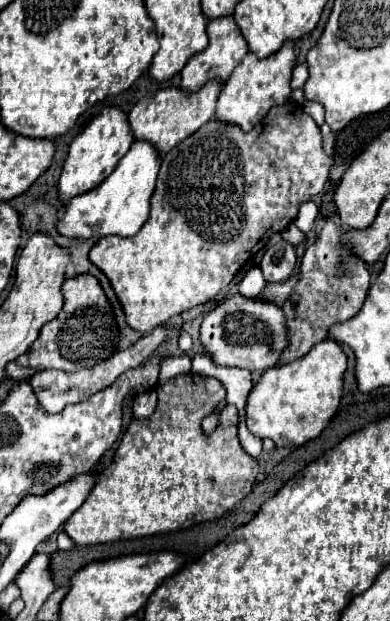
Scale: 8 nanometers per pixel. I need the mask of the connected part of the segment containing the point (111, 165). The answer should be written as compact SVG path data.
M104 106L100 116L96 116L70 144L68 158L64 162L64 168L58 180L60 200L68 202L78 194L84 194L86 190L96 188L116 168L118 160L128 152L132 142L134 142L134 134L132 134L126 112L120 106Z

